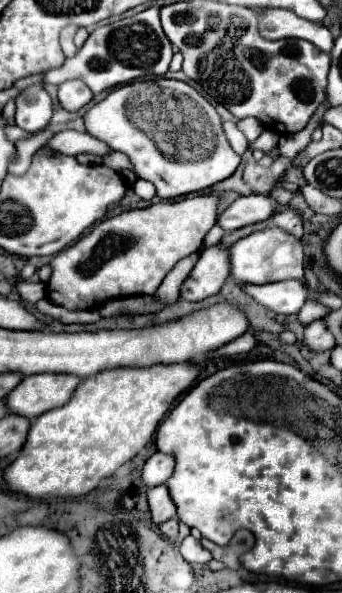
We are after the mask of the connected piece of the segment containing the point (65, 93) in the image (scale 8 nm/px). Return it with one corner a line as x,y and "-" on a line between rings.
68,80
58,86
58,100
62,108
74,112
86,106
94,98
92,90
82,82
82,80

